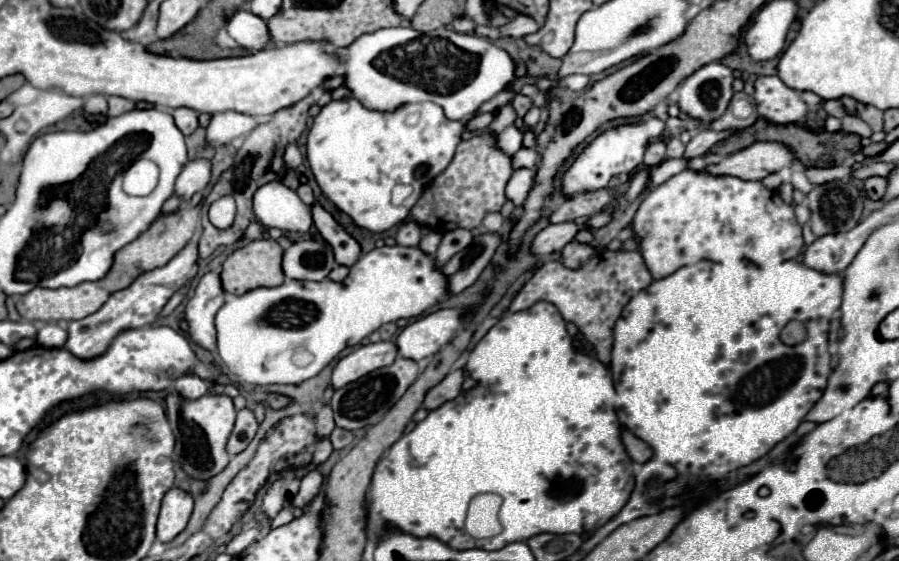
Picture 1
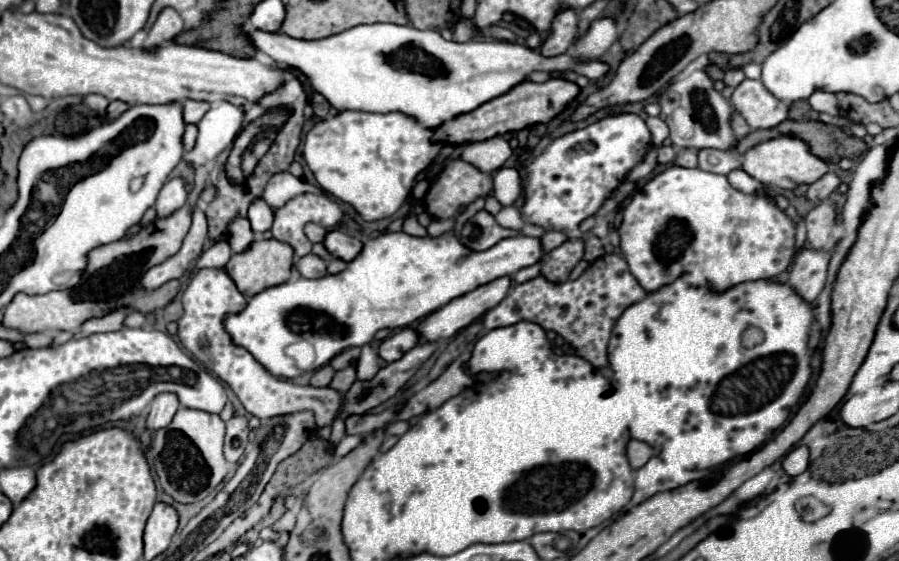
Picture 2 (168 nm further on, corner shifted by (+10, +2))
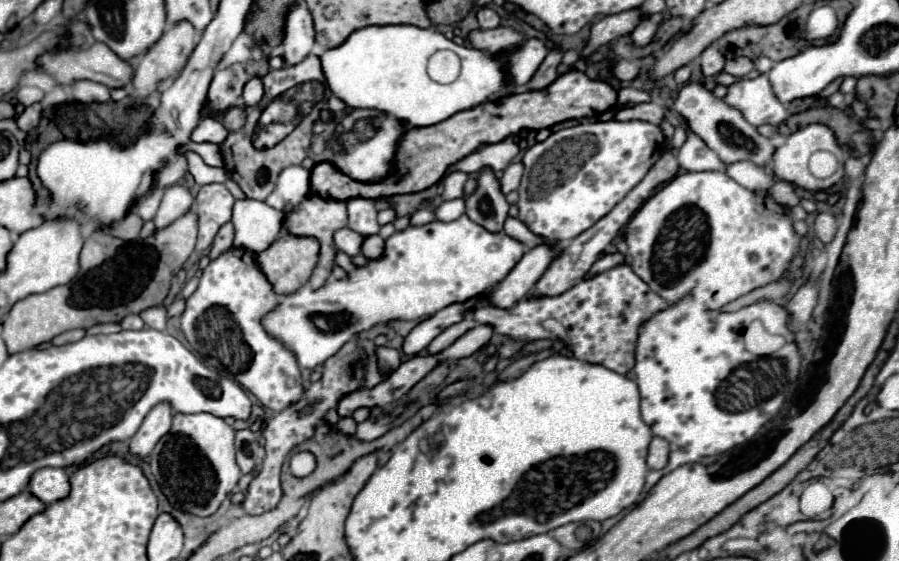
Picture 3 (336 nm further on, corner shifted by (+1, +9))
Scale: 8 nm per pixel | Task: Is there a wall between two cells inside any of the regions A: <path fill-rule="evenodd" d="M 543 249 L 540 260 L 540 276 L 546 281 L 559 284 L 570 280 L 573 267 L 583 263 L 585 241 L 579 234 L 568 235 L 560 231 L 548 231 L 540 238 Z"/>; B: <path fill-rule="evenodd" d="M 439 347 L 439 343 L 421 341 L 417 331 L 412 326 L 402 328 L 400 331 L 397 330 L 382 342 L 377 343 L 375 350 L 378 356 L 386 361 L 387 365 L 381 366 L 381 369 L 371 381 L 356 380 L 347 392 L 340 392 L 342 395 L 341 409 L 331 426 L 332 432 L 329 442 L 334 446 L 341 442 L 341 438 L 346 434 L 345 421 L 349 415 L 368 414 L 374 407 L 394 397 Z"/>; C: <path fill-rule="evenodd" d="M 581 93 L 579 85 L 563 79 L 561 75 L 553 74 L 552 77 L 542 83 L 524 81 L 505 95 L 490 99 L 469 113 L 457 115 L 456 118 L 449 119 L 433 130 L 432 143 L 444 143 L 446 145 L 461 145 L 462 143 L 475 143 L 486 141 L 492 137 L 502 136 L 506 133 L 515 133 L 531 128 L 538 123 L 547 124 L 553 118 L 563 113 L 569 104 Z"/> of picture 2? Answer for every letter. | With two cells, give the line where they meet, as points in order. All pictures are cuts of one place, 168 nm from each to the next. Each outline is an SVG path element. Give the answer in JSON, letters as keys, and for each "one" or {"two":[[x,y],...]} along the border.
{"A":{"two":[[569,235],[561,244],[543,256]]},"B":{"two":[[421,341],[399,358],[387,364]]},"C":"one"}

